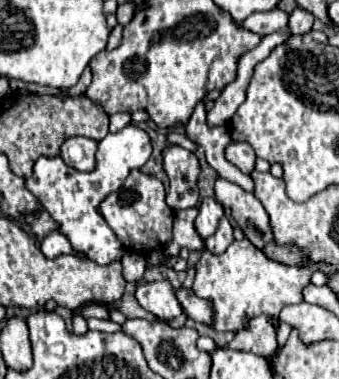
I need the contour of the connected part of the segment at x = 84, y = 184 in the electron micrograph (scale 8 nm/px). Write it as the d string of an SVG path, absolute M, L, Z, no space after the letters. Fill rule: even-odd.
M129 124L115 134L107 134L97 148L97 164L91 172L79 172L67 168L59 156L39 156L33 164L33 174L25 178L27 190L39 200L39 204L57 222L59 232L69 238L77 252L83 252L89 260L105 266L113 258L123 256L123 246L99 212L99 204L111 194L121 190L131 168L141 168L151 156L151 140L147 132Z

